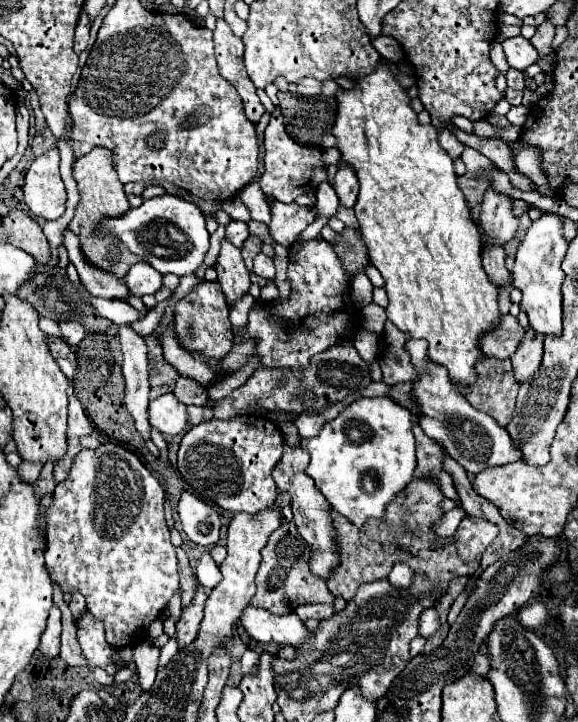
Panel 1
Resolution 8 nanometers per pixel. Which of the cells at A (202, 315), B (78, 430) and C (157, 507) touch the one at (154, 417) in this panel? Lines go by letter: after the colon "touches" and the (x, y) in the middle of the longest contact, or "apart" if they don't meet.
A: apart
B: apart
C: apart

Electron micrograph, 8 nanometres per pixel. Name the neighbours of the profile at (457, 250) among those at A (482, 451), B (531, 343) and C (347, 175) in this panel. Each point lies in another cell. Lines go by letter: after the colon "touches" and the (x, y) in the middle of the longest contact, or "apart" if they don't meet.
A: touches (435, 362)
B: apart
C: touches (357, 179)

